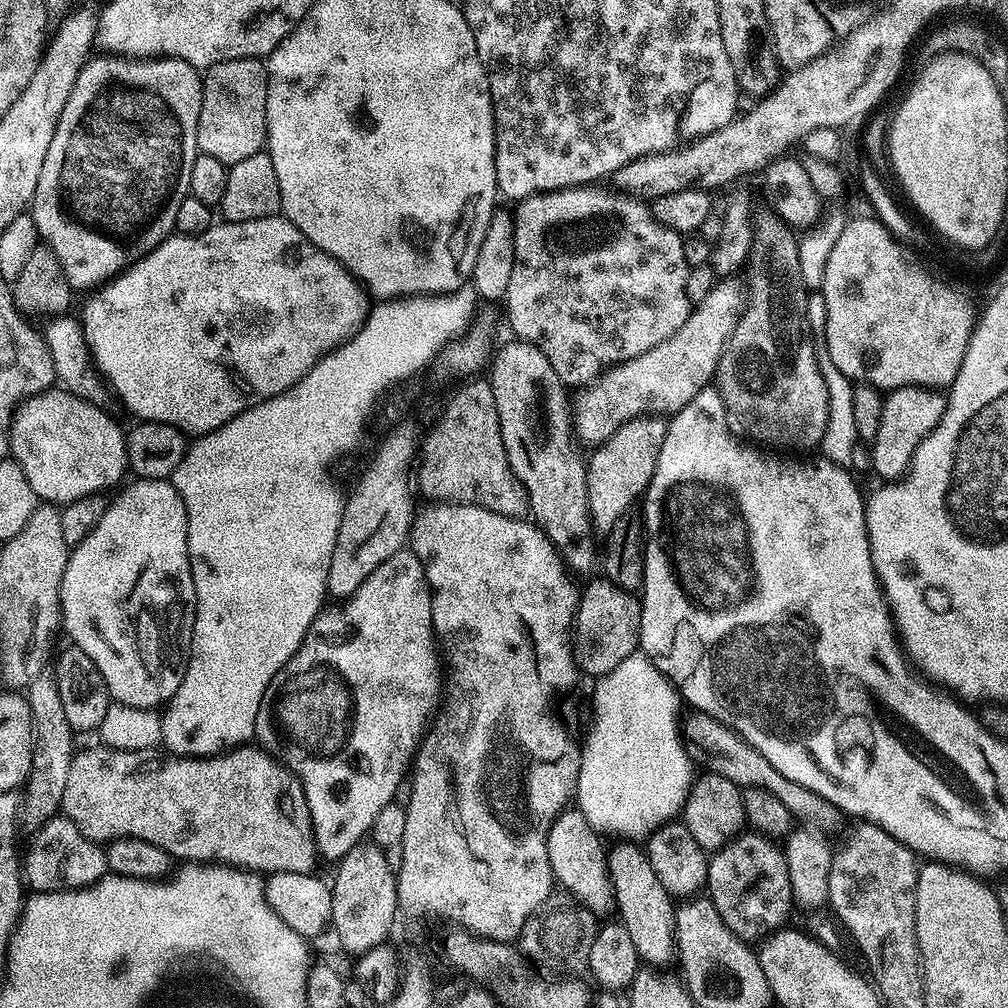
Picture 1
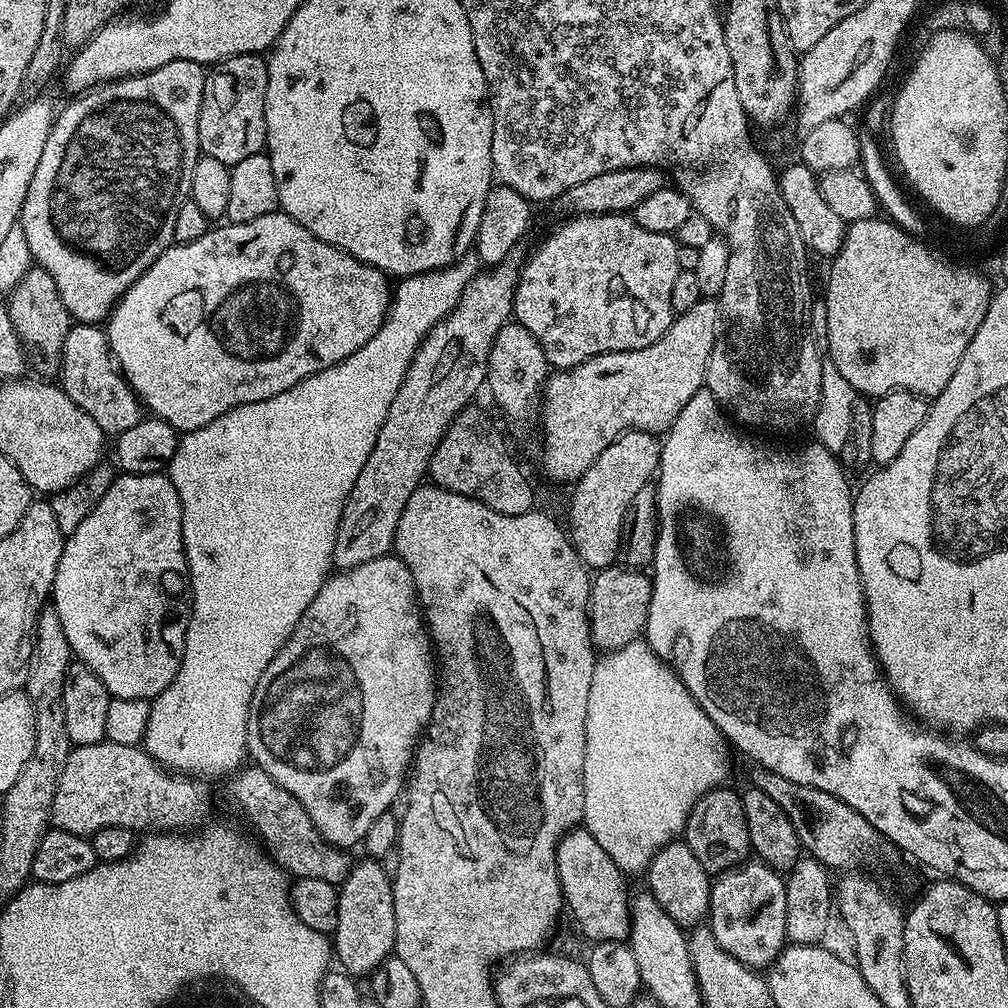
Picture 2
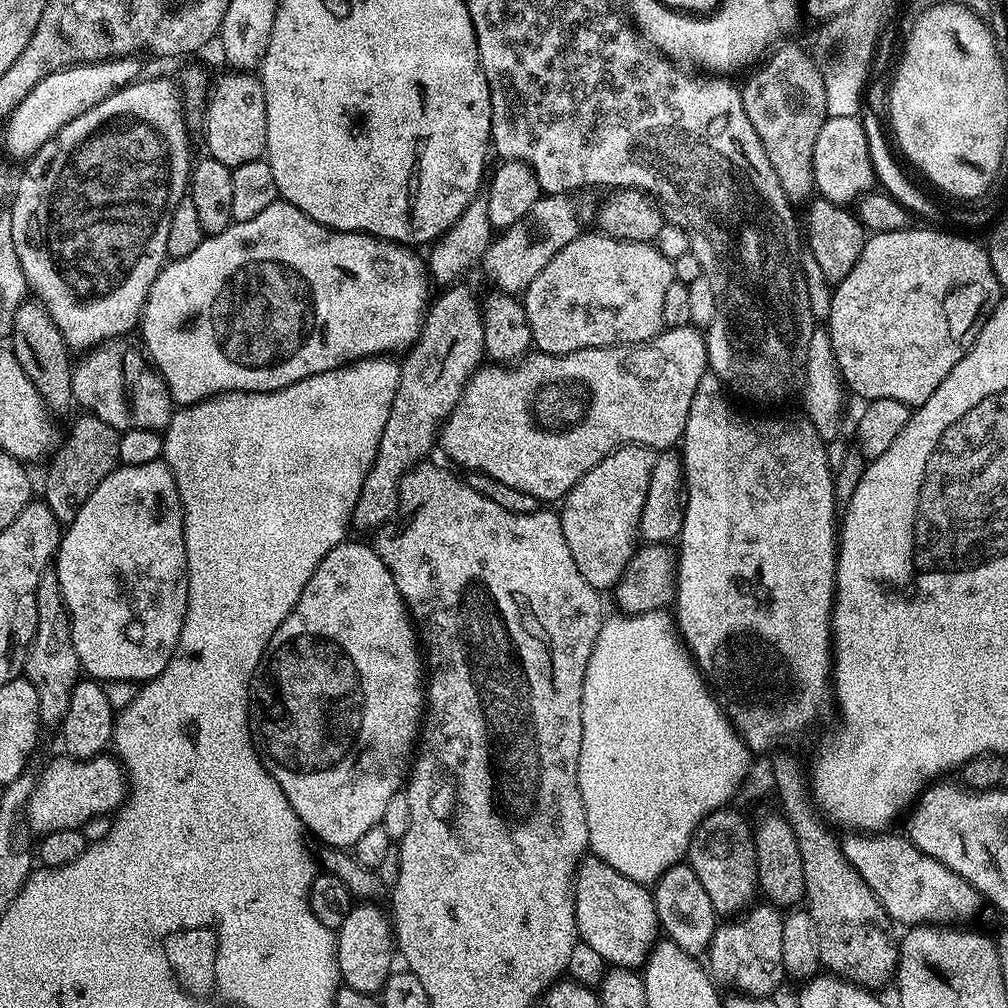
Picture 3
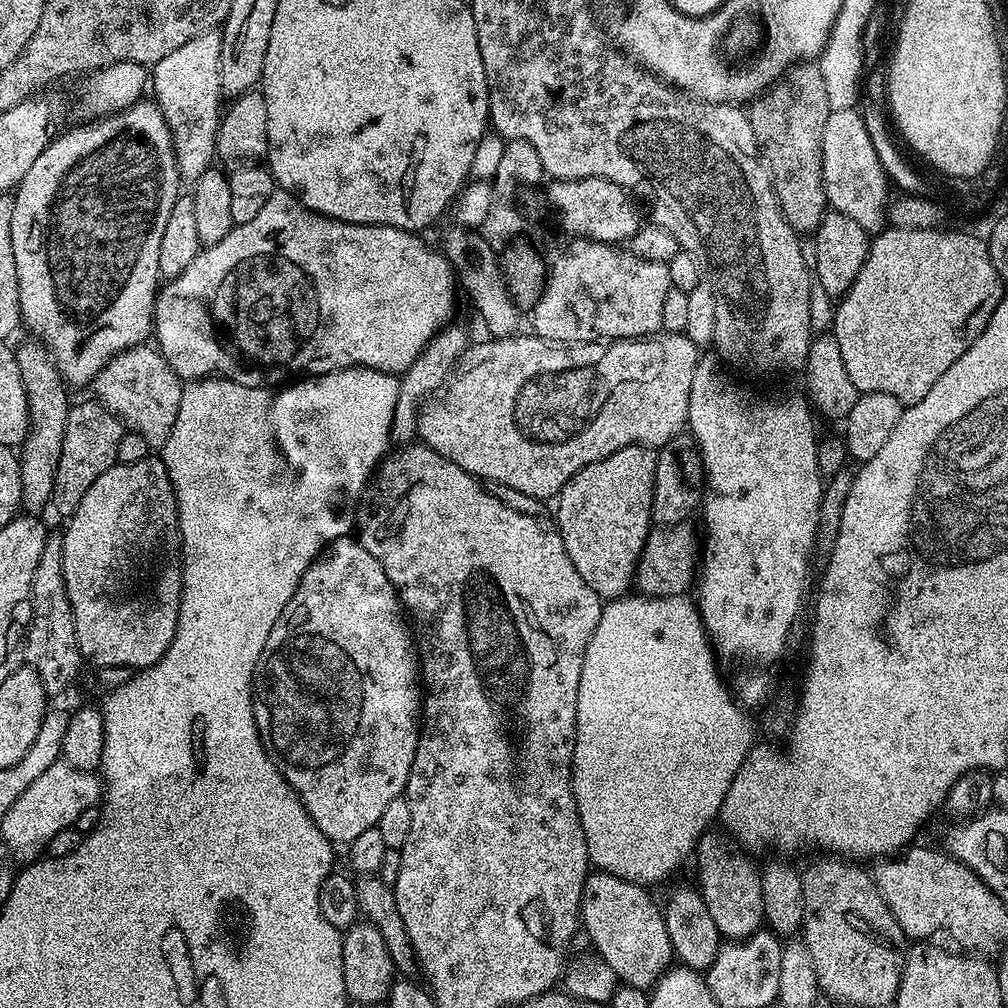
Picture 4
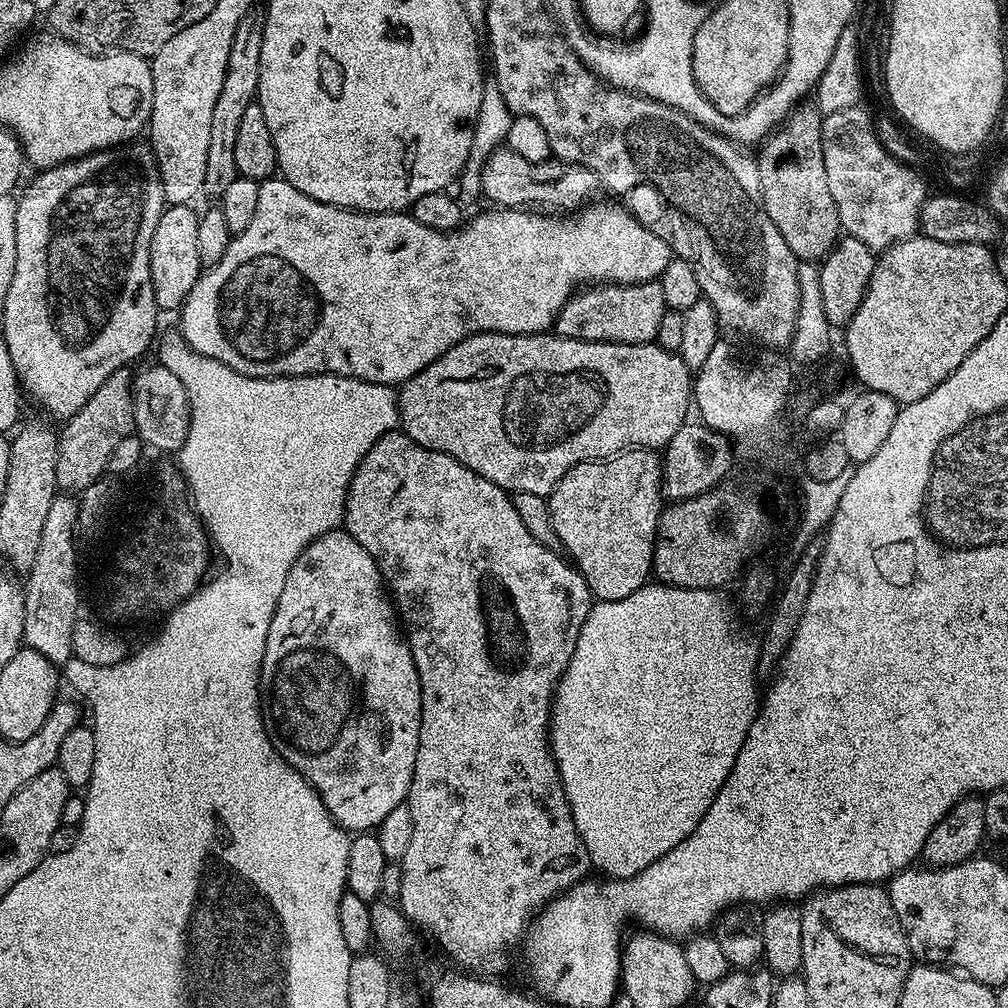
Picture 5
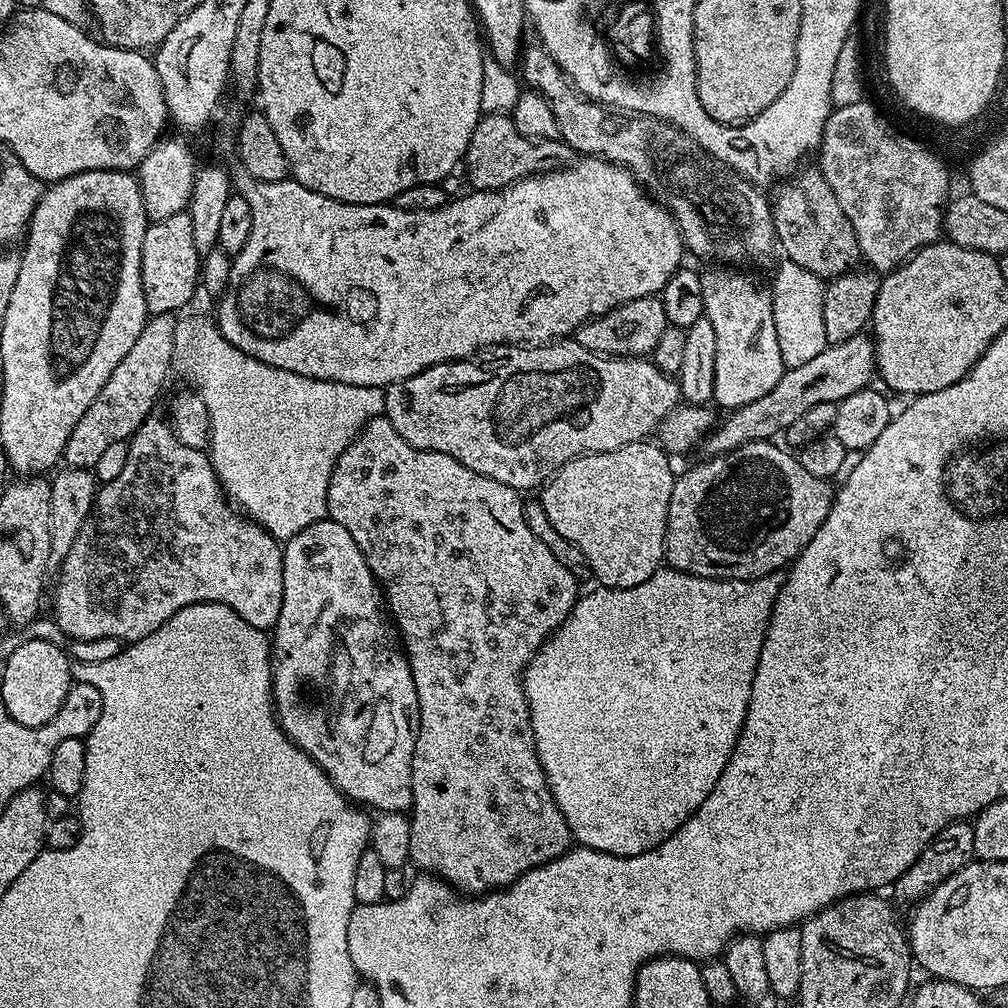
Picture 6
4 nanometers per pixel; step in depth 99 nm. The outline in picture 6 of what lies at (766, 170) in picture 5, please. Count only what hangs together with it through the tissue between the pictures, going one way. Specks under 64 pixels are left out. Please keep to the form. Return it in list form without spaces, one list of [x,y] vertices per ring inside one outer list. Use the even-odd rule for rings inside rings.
[[[812,166],[802,172],[784,182],[789,184],[782,185],[772,196],[771,210],[778,248],[784,251],[787,259],[798,262],[802,270],[810,270],[810,274],[825,282],[835,280],[861,263],[858,238],[854,226],[850,226],[850,218],[846,218],[842,206],[838,206],[838,198],[834,198],[834,190],[830,190],[819,167]]]

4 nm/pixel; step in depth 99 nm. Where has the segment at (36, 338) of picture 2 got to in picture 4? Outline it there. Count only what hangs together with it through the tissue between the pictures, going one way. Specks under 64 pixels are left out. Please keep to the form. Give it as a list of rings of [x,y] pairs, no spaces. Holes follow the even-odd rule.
[[[28,338],[21,348],[15,349],[15,353],[28,403],[28,433],[18,448],[22,482],[21,501],[29,513],[36,514],[43,504],[47,505],[52,499],[58,458],[62,454],[62,438],[66,434],[66,418],[70,407],[69,389],[60,377],[54,358],[39,339]]]

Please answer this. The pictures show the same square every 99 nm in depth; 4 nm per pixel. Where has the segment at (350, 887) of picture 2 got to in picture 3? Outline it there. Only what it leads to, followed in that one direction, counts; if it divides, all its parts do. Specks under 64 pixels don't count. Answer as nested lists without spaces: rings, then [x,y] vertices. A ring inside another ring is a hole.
[[[360,902],[353,906],[350,914],[346,914],[346,922],[342,922],[334,936],[334,964],[339,969],[341,981],[354,990],[379,993],[388,981],[388,973],[394,968],[392,952],[394,956],[394,928],[385,909],[383,912],[376,902]]]

